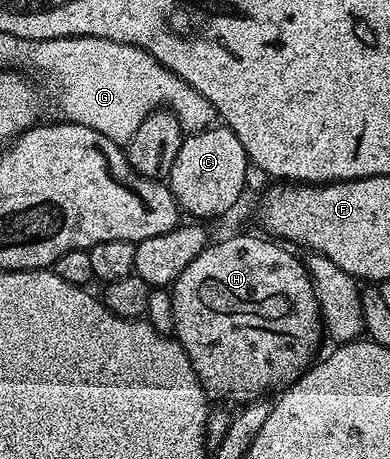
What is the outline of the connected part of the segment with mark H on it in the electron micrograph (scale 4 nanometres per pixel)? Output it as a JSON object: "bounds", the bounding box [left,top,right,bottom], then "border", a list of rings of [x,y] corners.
{"bounds":[170,234,324,404],"border":[[[235,234],[220,242],[212,241],[170,287],[174,337],[189,356],[208,399],[220,398],[223,404],[257,402],[270,390],[290,386],[312,365],[319,334],[321,338],[324,333],[319,301],[306,265],[300,259],[298,262],[286,245],[256,234]]]}

